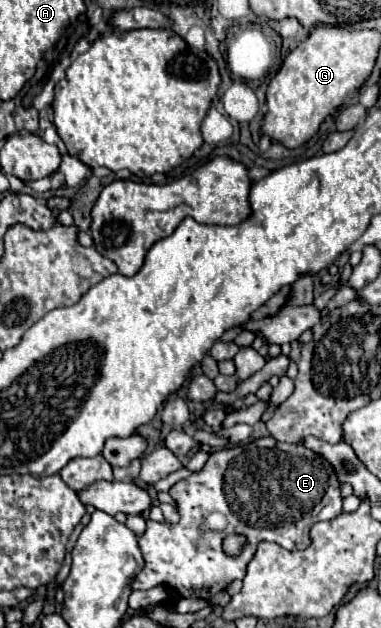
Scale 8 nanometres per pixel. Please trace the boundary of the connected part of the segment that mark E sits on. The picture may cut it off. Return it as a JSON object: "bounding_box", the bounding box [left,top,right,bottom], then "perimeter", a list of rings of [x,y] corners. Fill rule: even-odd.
{"bounding_box":[131,439,343,601],"perimeter":[[[257,439],[247,445],[213,451],[201,471],[191,473],[187,479],[181,479],[169,491],[181,515],[179,523],[167,525],[167,523],[155,523],[151,519],[147,521],[147,531],[139,539],[145,567],[139,571],[131,587],[151,589],[157,585],[165,585],[171,591],[175,591],[179,597],[199,597],[199,599],[209,601],[215,593],[227,589],[231,581],[245,577],[247,563],[253,559],[257,545],[261,541],[275,541],[287,551],[307,549],[311,545],[311,537],[309,537],[311,527],[319,521],[331,521],[341,515],[343,499],[339,491],[341,491],[341,485],[337,481],[337,475],[333,473],[333,467],[321,455],[309,451],[303,445],[275,443],[275,447],[271,449],[271,439]],[[213,511],[219,511],[227,517],[225,531],[211,531],[205,527],[205,519]],[[233,533],[245,535],[247,541],[239,555],[229,557],[223,551],[223,539]]]}

